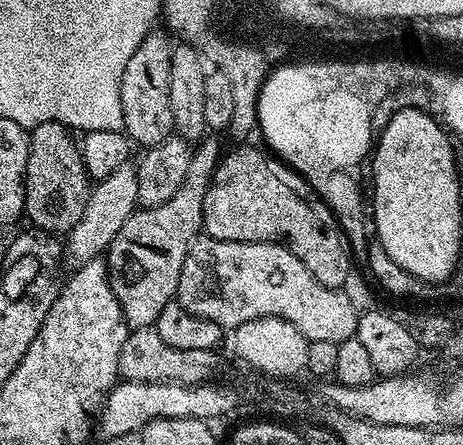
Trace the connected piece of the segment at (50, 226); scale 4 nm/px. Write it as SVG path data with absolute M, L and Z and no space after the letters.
M55 120L37 124L30 132L24 216L41 232L69 234L76 222L84 218L84 206L88 206L92 181L86 175L79 141L70 136L71 129Z

